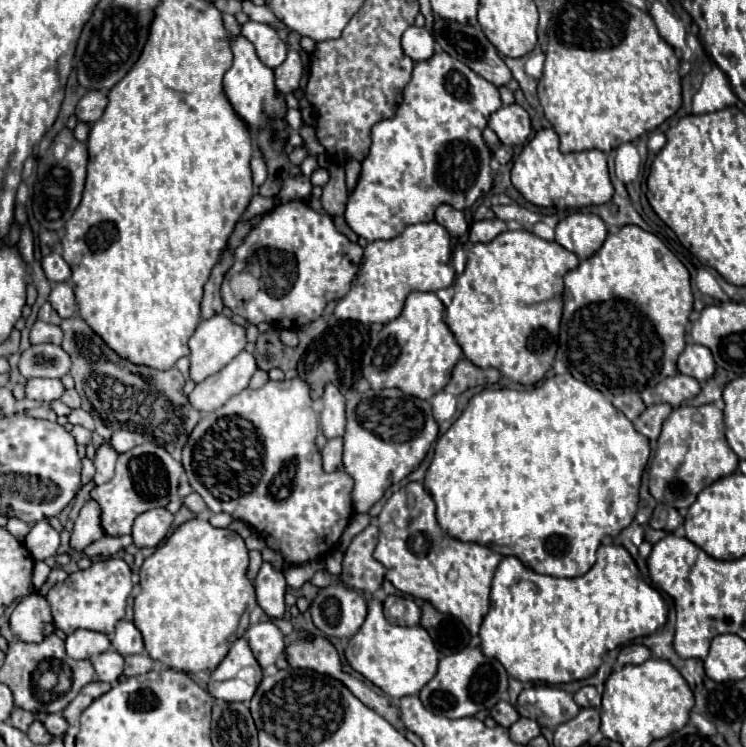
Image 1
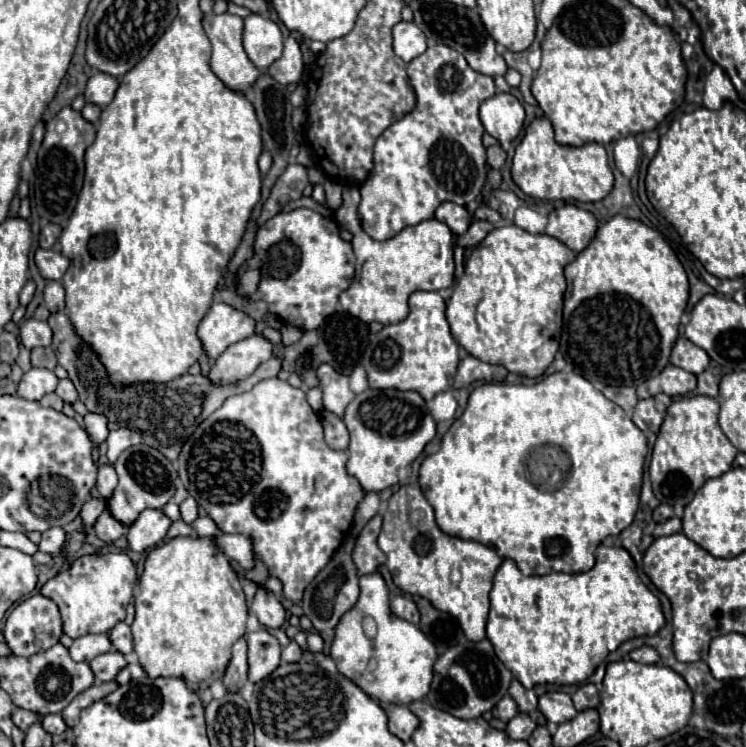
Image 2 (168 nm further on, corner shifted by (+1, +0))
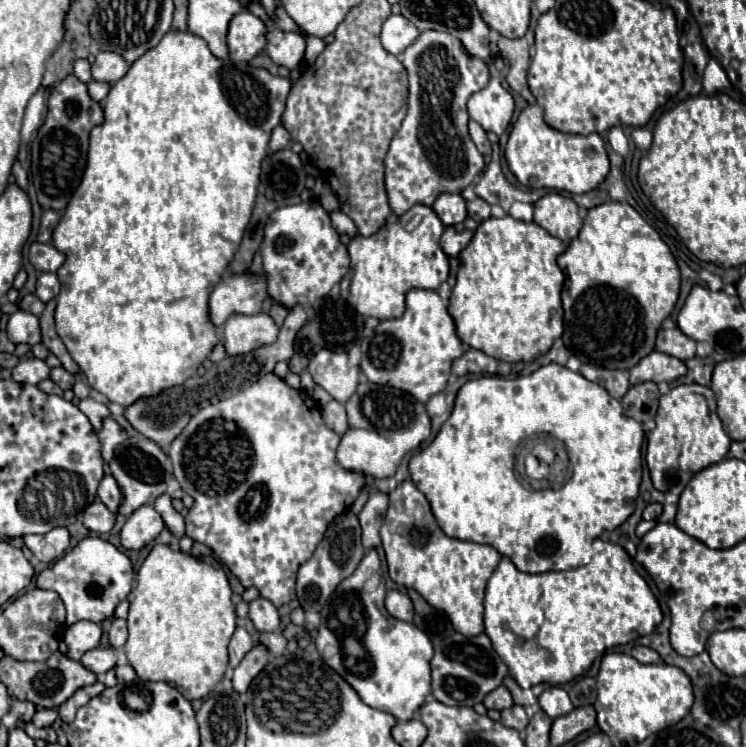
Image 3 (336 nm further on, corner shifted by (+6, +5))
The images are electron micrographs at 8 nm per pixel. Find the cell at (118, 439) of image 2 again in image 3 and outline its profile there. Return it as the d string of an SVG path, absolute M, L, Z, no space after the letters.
M105 417L103 419L103 427L99 431L99 439L101 439L101 445L103 445L103 459L109 461L113 457L113 449L123 443L127 439L127 431L111 417Z

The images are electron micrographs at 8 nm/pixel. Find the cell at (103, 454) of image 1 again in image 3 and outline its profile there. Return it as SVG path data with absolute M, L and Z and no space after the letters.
M105 475L103 477L97 495L107 505L107 509L117 515L117 509L119 509L119 503L121 503L121 489L119 489L117 481L111 475Z

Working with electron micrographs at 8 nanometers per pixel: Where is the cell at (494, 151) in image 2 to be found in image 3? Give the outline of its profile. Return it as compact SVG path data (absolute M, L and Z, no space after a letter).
M473 119L469 121L469 135L471 135L471 139L473 139L475 147L479 149L479 153L481 153L481 155L483 155L485 159L489 159L489 151L491 151L491 143L489 143L489 139L487 139L487 135L485 135L483 127L481 127L479 123L475 123Z

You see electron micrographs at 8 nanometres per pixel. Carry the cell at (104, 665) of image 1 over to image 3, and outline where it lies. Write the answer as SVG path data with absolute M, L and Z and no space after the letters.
M95 647L81 657L81 665L95 675L107 673L117 663L117 651L113 647Z

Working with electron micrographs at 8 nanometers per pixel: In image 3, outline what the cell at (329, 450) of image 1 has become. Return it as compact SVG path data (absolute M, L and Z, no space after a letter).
M329 401L327 405L323 405L323 419L327 423L329 429L333 429L337 435L343 435L349 425L347 425L347 415L345 415L345 407L339 401Z

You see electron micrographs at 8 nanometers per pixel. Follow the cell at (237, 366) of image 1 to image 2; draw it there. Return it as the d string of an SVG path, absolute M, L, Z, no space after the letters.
M250 336L232 344L210 368L212 386L228 386L248 378L262 362L272 358L272 344L262 336Z

